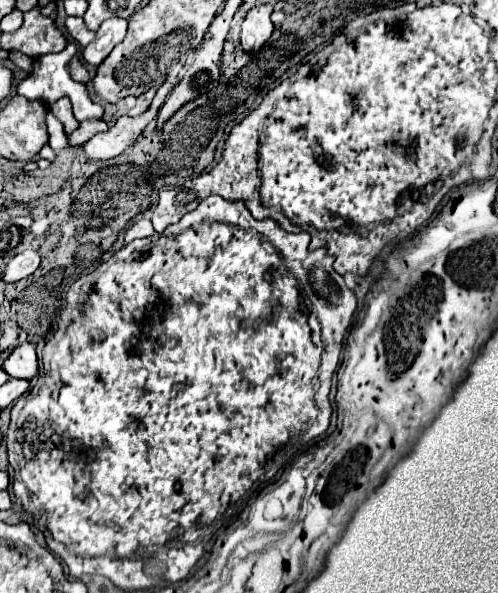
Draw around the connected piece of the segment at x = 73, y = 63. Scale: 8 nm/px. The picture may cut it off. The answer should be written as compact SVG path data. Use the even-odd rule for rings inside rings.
M78 58L70 60L70 74L72 74L74 78L78 78L82 84L86 84L86 82L90 80L90 74L88 74L88 70L84 68L84 64L82 64Z

